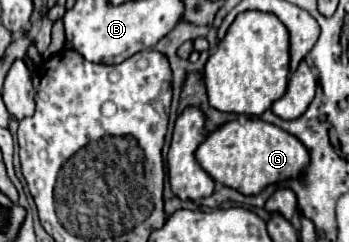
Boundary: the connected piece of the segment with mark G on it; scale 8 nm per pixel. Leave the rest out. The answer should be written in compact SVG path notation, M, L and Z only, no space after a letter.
M246 118L242 122L226 122L210 134L198 146L196 160L216 182L246 196L254 196L270 184L302 178L304 166L308 166L308 150L304 150L304 144L286 130L280 130L260 118Z

